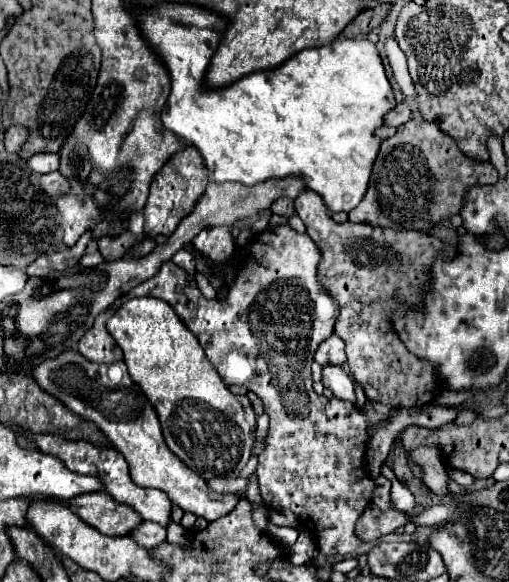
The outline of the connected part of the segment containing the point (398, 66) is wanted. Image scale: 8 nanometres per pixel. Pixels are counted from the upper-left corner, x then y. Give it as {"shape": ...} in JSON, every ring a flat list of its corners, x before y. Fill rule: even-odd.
{"shape":[[394,36,388,38,384,45,385,53,389,60,389,65,393,69,393,75,403,91,403,95,407,99,415,99,415,87,411,83,411,77,409,77,409,71,407,71,407,61,405,61,405,53,401,51]]}

